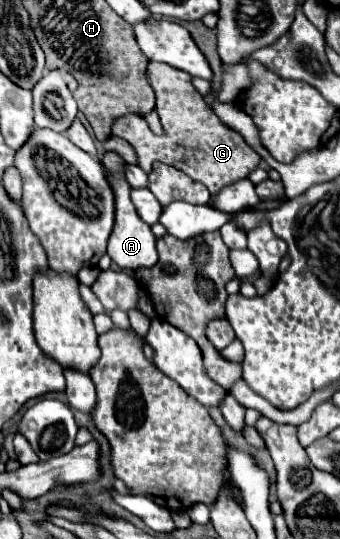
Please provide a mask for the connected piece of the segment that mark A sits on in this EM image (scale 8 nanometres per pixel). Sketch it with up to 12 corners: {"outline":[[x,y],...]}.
{"outline":[[104,155],[116,191],[108,255],[122,271],[154,267],[156,237],[132,207],[124,161]]}

